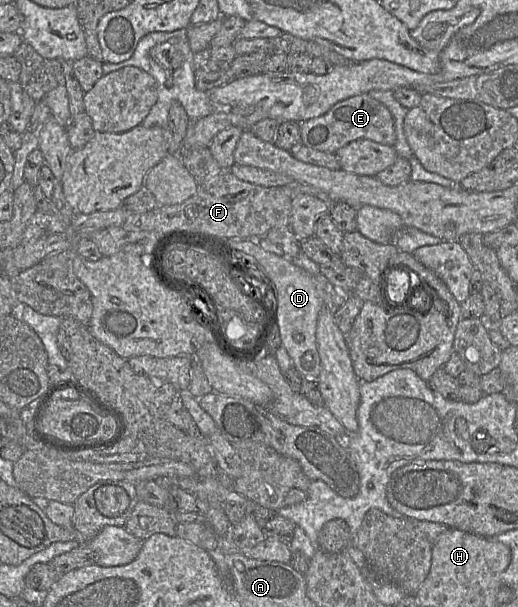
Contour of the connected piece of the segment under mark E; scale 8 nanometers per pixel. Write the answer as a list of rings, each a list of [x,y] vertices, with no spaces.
[[[368,93],[339,101],[325,114],[300,123],[300,134],[306,147],[333,154],[358,139],[367,139],[388,146],[393,146],[396,140],[392,114],[384,104]]]

